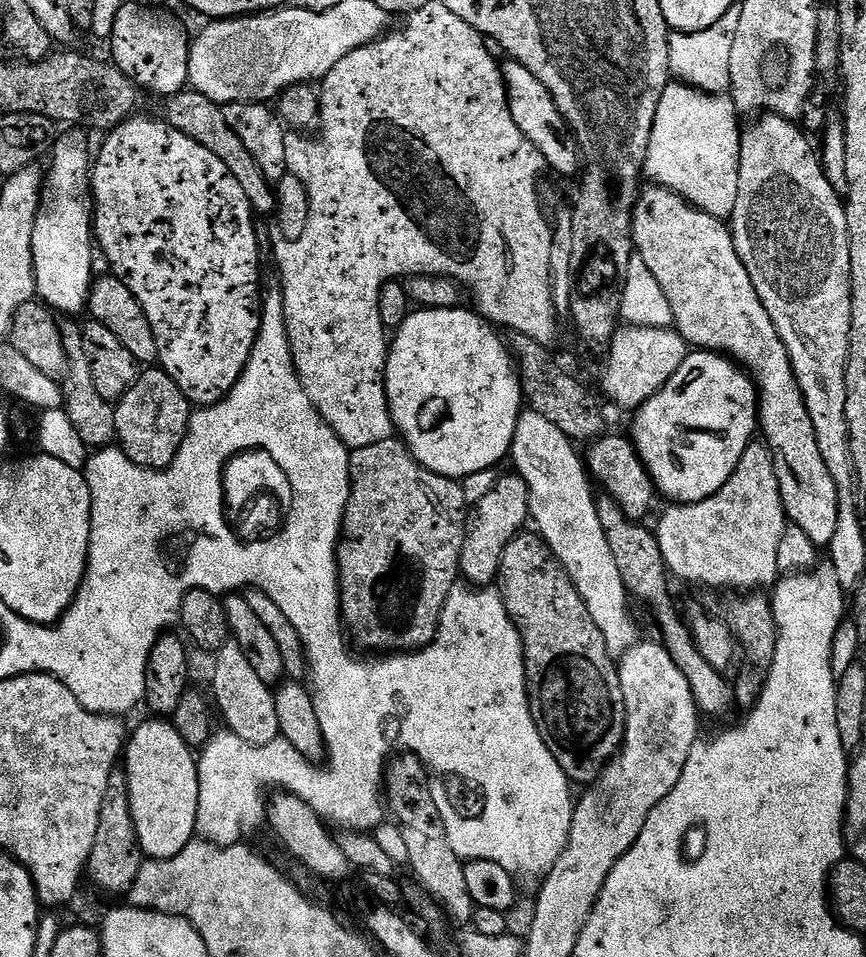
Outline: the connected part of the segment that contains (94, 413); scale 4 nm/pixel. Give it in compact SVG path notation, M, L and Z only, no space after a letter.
M72 318L60 320L62 346L66 349L68 376L62 381L64 389L64 412L74 422L74 430L78 430L78 438L90 450L107 448L116 440L116 410L113 401L102 398L94 386L94 377L90 375L90 358L86 358L84 349L83 327Z

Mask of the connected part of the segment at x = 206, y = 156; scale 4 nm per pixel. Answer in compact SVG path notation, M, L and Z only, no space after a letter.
M133 115L131 120L111 129L104 140L104 145L98 148L92 165L92 198L94 201L94 240L104 251L106 259L112 263L111 271L115 277L133 291L135 298L141 303L150 326L153 327L154 338L157 339L159 367L186 394L189 405L207 406L225 400L232 393L232 388L246 370L246 362L254 350L254 342L260 329L260 314L262 311L262 288L260 292L260 244L256 241L256 224L250 202L246 198L246 190L238 186L238 178L226 170L222 158L214 158L206 146L198 146L186 134L171 128L163 119L151 120L148 116Z

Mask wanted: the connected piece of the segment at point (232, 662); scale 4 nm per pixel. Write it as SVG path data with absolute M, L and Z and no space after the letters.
M229 642L227 644L223 644L223 646L220 647L219 652L215 653L214 660L216 660L216 669L214 669L212 672L213 693L211 692L211 695L214 697L214 704L218 709L219 715L221 712L221 714L224 715L225 720L228 722L228 724L226 724L227 731L238 734L238 738L242 738L246 743L253 746L269 744L270 742L274 742L276 739L278 739L280 736L280 723L278 722L278 710L274 710L274 702L276 701L276 697L274 695L273 689L266 682L262 682L262 678L258 678L258 674L254 674L254 669L250 667L250 662L246 658L246 654L242 654L242 650L236 645L236 643Z

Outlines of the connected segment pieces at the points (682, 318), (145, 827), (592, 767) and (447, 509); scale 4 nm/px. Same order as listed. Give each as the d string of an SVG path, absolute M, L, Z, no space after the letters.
M659 186L648 187L642 192L642 206L637 206L632 212L632 243L642 262L646 262L646 270L658 278L658 286L662 286L662 294L666 294L666 302L670 302L675 331L693 349L719 352L743 366L752 377L758 393L758 428L763 443L772 449L787 519L796 524L814 545L831 544L838 530L838 490L834 486L834 478L830 478L830 470L826 470L826 462L822 462L814 422L810 422L790 354L766 306L762 306L754 290L754 282L750 282L750 274L746 274L742 258L738 258L729 225L688 203L678 193Z
M148 718L136 728L136 733L126 740L126 751L122 757L122 768L128 777L130 810L134 814L134 826L138 834L140 849L145 857L154 860L174 858L186 850L186 846L197 835L198 829L198 763L193 749L178 734L178 730L164 718Z
M535 531L521 532L512 539L510 546L506 546L502 554L498 591L522 638L528 705L538 726L538 734L569 781L576 782L579 776L591 781L620 751L626 730L626 702L622 698L620 670L612 651L606 646L606 638L602 638L602 630L598 630L594 618L590 618L590 610L586 610L582 594L578 594L574 582L570 582L550 546Z
M399 438L374 442L374 446L362 446L351 449L350 462L350 498L344 511L344 530L340 533L340 547L336 549L336 565L340 571L340 615L344 627L364 648L369 648L372 654L399 654L402 652L419 652L427 644L431 644L440 625L440 615L446 606L446 598L450 590L455 588L460 576L460 555L468 529L470 500L464 497L461 481L452 480L448 476L439 476L423 468L412 456L407 444Z

